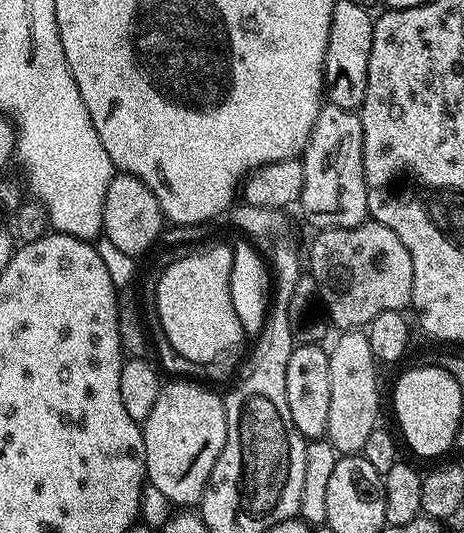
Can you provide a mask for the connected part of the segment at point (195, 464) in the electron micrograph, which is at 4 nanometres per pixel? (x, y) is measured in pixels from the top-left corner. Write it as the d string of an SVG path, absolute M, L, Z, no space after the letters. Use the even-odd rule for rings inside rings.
M171 381L162 388L157 397L157 405L153 405L153 413L142 420L143 444L145 445L145 461L147 462L146 482L165 493L165 497L176 508L191 509L203 498L209 477L213 473L213 465L217 465L217 457L221 457L221 449L227 436L227 405L222 394L210 391L207 385L199 381Z

